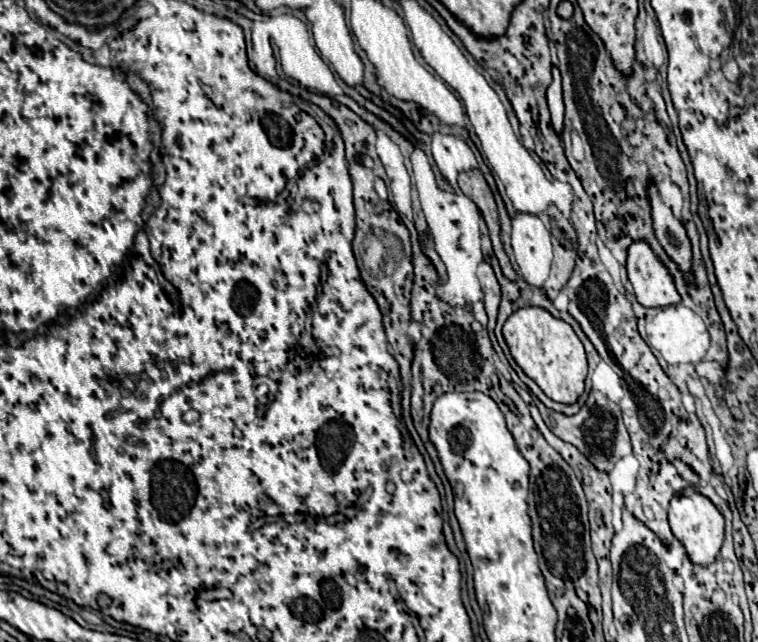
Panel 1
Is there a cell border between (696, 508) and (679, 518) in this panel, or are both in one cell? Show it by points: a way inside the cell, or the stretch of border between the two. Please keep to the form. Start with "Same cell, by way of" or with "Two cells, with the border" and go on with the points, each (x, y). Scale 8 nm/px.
Same cell, by way of (686, 513)

